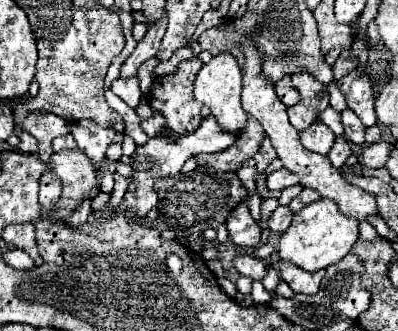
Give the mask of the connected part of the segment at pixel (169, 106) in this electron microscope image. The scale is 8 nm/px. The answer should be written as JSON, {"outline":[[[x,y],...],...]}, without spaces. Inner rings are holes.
{"outline":[[[192,57],[190,61],[182,61],[174,73],[170,75],[162,75],[162,77],[156,77],[154,83],[152,83],[152,89],[148,93],[148,105],[152,107],[152,111],[158,111],[164,115],[166,119],[166,125],[180,133],[180,135],[186,135],[186,133],[194,133],[198,127],[200,127],[200,121],[202,121],[202,115],[200,115],[200,109],[202,109],[202,103],[198,103],[192,95],[192,85],[194,85],[194,77],[196,73],[202,69],[202,59],[198,57]]]}

